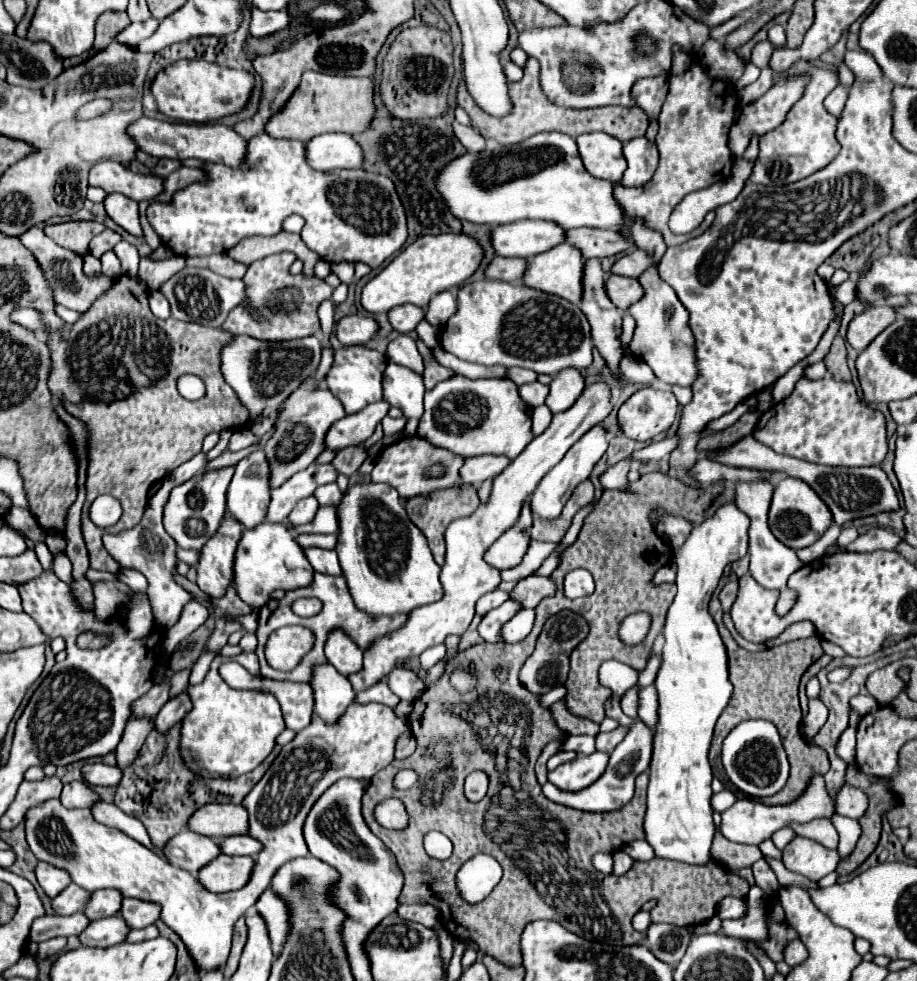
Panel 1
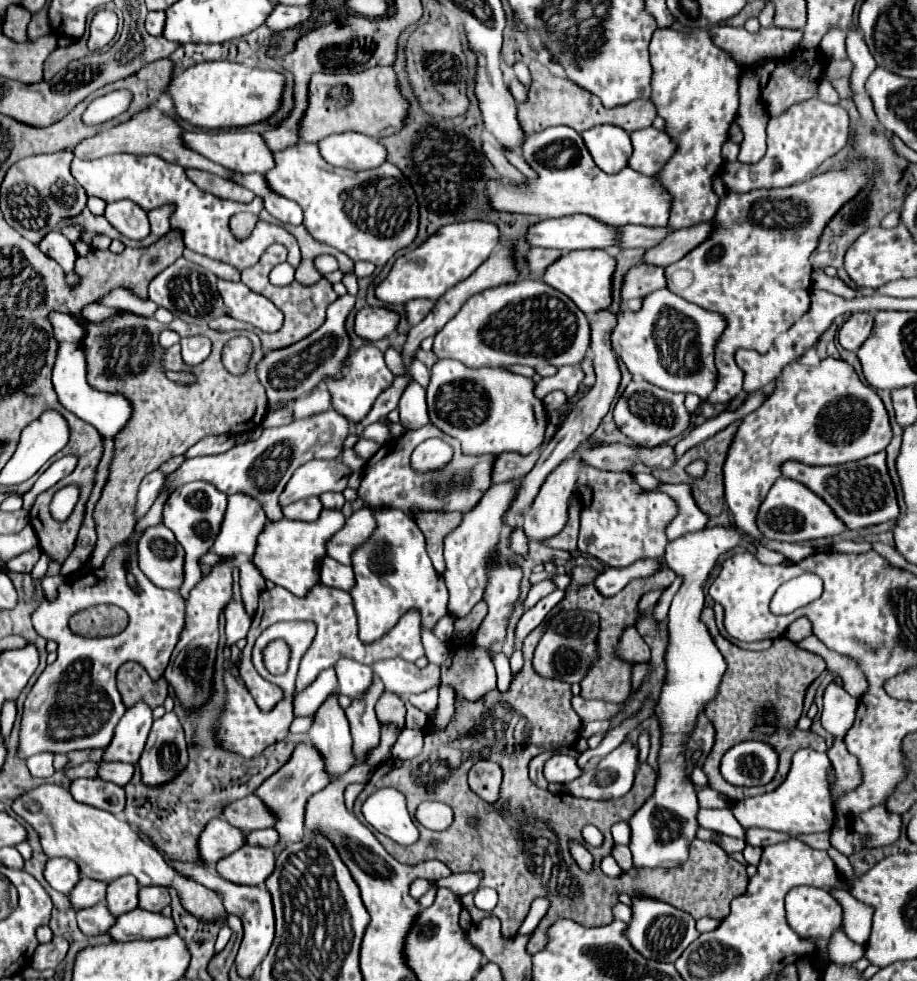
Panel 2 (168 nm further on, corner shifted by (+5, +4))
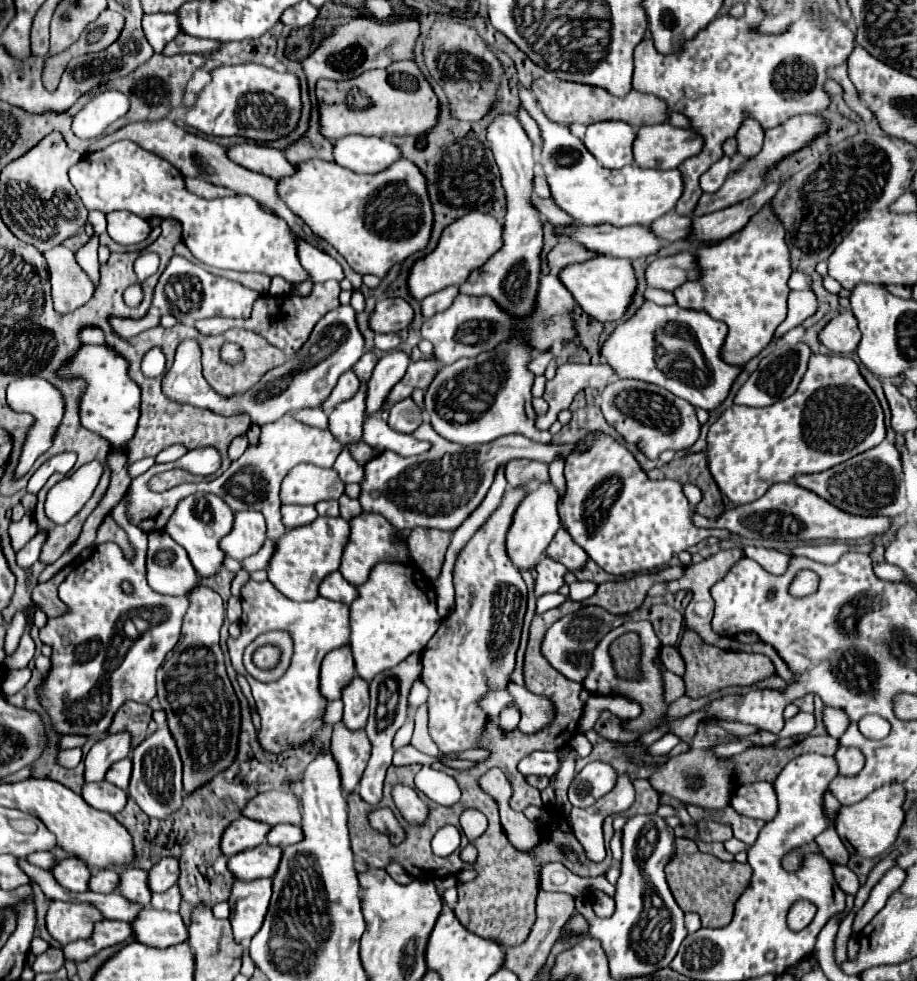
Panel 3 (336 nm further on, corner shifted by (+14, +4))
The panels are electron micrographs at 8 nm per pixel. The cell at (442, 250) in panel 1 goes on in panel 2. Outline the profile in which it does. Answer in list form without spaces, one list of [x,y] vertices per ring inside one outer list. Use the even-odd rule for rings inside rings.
[[[465,220],[443,226],[425,244],[397,258],[389,276],[377,286],[375,294],[387,304],[405,304],[413,298],[439,300],[449,288],[469,278],[497,248],[499,228],[485,220]]]

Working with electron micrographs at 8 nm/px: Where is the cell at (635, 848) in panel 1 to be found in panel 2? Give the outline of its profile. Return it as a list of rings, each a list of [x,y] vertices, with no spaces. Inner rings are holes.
[[[617,822],[613,826],[613,838],[615,838],[615,844],[629,844],[629,824],[627,822]]]

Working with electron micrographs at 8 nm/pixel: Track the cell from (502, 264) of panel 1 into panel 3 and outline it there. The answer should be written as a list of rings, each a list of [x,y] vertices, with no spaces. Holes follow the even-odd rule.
[[[562,240],[548,252],[546,260],[548,260],[550,272],[556,274],[560,268],[564,268],[568,264],[574,264],[574,262],[584,262],[584,260],[588,260],[592,256],[594,254],[584,250],[580,244],[574,244],[572,240]]]

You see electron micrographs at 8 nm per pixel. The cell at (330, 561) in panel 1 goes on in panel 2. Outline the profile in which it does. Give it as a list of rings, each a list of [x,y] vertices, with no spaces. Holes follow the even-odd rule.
[[[329,556],[323,558],[321,564],[321,582],[329,588],[339,588],[345,592],[351,592],[355,578],[353,578],[353,568],[339,564],[337,560],[331,560]]]

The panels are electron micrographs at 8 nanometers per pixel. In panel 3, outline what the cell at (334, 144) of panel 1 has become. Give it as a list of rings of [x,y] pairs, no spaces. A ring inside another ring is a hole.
[[[348,134],[334,140],[334,162],[358,174],[376,174],[400,158],[400,150],[378,136]]]

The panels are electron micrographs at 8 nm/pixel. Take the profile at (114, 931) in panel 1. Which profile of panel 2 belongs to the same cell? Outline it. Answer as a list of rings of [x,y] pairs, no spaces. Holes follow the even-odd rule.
[[[135,908],[119,916],[115,928],[111,928],[109,934],[117,942],[155,940],[175,934],[175,922],[171,916],[163,916],[161,912],[147,912],[143,908]]]

